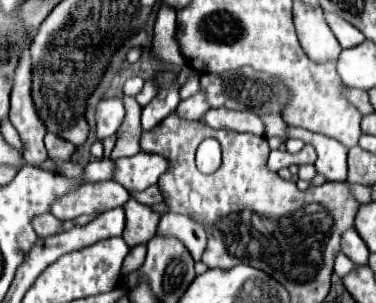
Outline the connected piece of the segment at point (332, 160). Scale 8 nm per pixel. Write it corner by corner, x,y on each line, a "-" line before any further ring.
290,128
292,136
302,138
306,144
312,144
316,148
318,160
316,170
324,174
332,182
344,182
348,174
348,148
340,144
338,140
332,140
322,134
312,134
302,128

